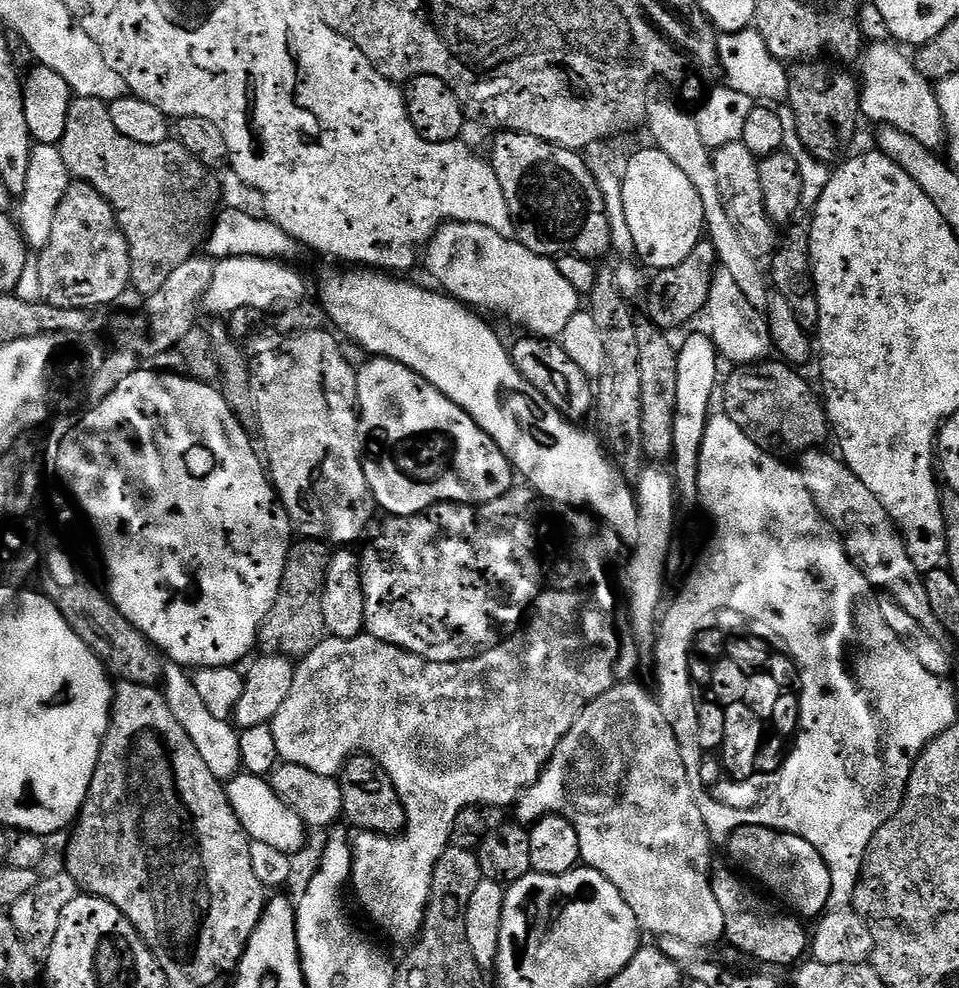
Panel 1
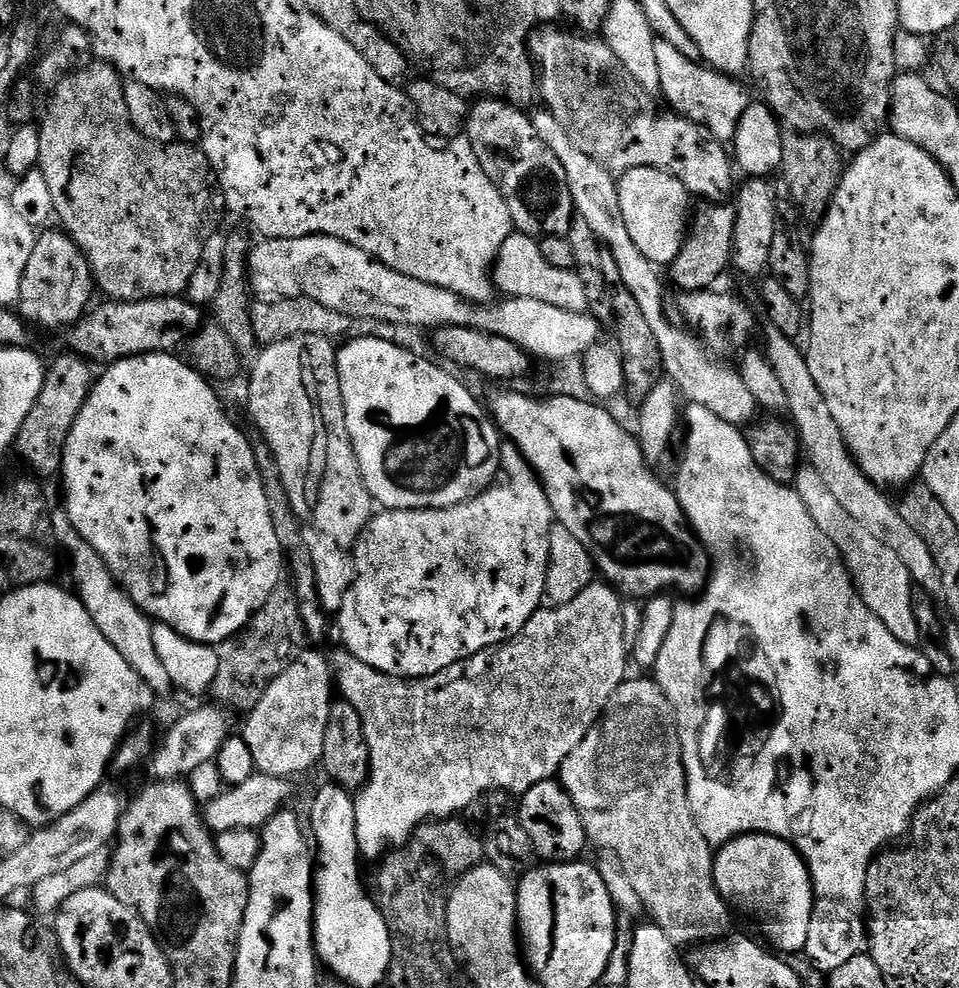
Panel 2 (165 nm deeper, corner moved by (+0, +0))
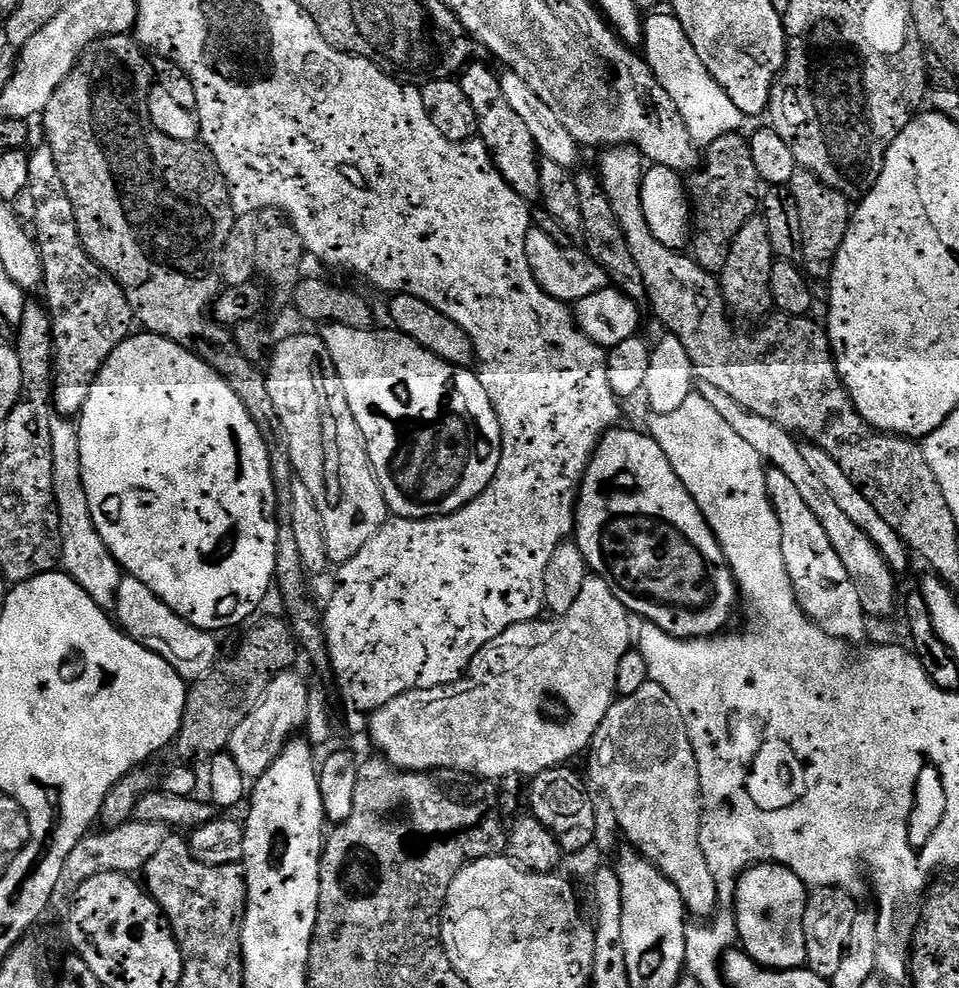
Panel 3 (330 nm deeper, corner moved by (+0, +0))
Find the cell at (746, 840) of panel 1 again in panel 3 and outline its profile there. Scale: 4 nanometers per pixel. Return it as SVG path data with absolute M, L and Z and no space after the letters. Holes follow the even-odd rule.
M753 864L736 882L736 935L743 951L763 968L790 970L807 965L804 919L810 889L781 864Z

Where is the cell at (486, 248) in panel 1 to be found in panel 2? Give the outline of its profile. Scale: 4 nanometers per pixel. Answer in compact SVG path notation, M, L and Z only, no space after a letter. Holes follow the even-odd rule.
M519 230L513 231L496 258L494 282L508 298L534 298L534 302L547 302L550 306L558 306L558 310L589 311L588 287L579 271L552 266L543 257L539 243Z

